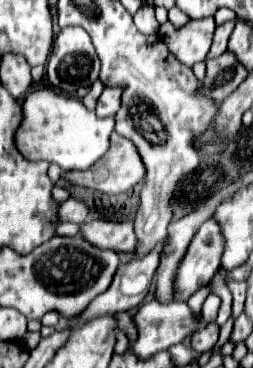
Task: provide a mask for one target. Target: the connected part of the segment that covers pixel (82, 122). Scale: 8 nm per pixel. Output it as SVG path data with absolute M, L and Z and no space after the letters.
M34 91L24 99L24 121L16 133L16 145L26 159L48 161L60 165L64 171L88 169L110 147L110 133L114 131L114 117L96 117L80 99L64 97L52 91Z

